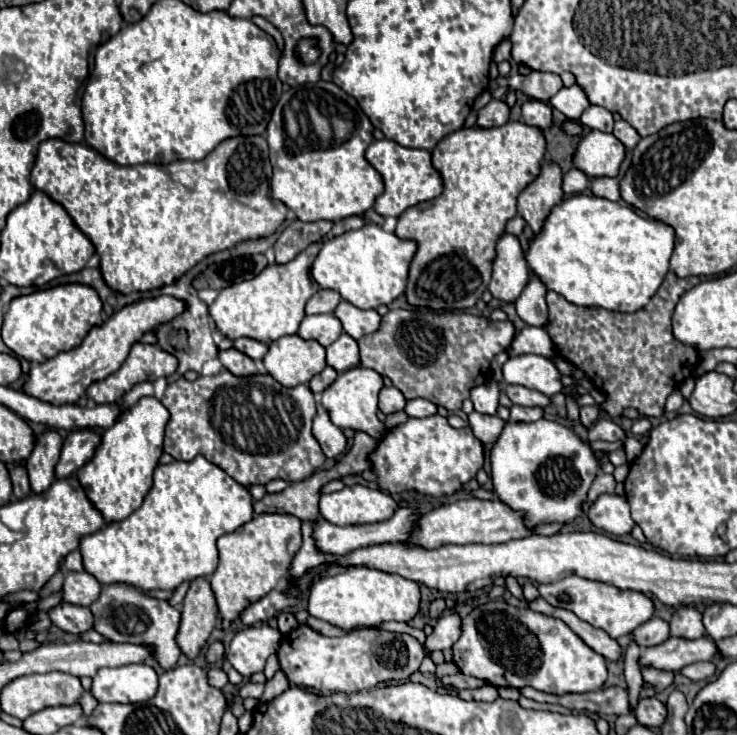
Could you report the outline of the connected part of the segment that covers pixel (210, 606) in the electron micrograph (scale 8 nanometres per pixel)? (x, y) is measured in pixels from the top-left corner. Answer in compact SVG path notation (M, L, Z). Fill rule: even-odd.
M196 578L182 604L182 620L176 634L180 652L194 660L202 652L208 636L216 626L216 602L206 578Z

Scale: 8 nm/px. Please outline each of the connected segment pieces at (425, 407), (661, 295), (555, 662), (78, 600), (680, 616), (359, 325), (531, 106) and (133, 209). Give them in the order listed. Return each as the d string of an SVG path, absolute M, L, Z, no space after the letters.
M416 398L416 400L410 400L404 408L404 412L412 418L426 418L426 416L434 416L438 414L438 406L428 402L428 400L422 400L422 398Z
M668 272L664 282L660 284L658 292L650 298L652 302L634 314L608 312L604 308L580 308L580 306L566 302L560 294L548 292L546 300L548 300L548 310L550 310L550 324L546 326L546 330L554 342L554 350L558 356L562 356L570 364L574 364L578 370L582 370L598 386L598 390L602 390L606 394L608 402L602 404L602 408L608 412L610 418L618 418L624 408L636 408L642 416L648 416L648 418L662 416L666 398L688 376L692 376L692 368L700 362L700 356L698 356L696 348L682 344L674 338L672 312L680 300L680 296L684 292L688 292L690 288L694 288L698 282L700 280L696 276L678 278L674 272Z
M492 600L474 608L462 622L462 636L452 646L454 662L462 674L484 680L494 688L536 688L546 694L580 694L600 690L606 682L606 660L586 646L562 620L550 618L530 608L514 608L504 600Z
M66 572L62 584L62 602L90 606L102 592L100 582L88 572Z
M680 606L670 620L670 634L678 638L700 638L704 636L704 622L702 612L694 606Z
M342 300L336 306L334 316L342 322L344 332L348 336L352 336L354 340L360 340L362 336L376 332L378 324L380 324L380 316L376 310L360 310L346 300Z
M528 100L522 106L522 118L528 126L534 126L538 130L546 130L554 124L554 116L552 116L552 108L546 102L540 100Z
M236 136L236 138L228 138L224 142L220 142L204 160L200 162L172 162L166 166L160 164L140 164L140 166L118 166L110 160L106 160L104 156L100 156L96 150L88 148L86 144L70 144L64 140L46 140L40 144L38 148L38 156L32 168L32 184L36 190L44 192L46 196L50 196L50 200L58 202L60 206L64 206L64 210L68 212L68 216L74 220L74 224L90 238L90 242L96 248L96 254L100 256L100 272L102 278L106 282L106 286L110 286L112 290L120 292L120 294L130 294L130 292L150 292L168 284L174 284L176 280L180 280L180 276L184 276L188 270L192 270L198 262L202 262L206 256L234 248L236 244L242 244L246 240L256 240L256 238L266 238L270 234L276 232L276 228L284 222L286 218L286 206L282 202L276 202L270 198L270 178L272 178L272 166L268 160L268 144L264 136Z

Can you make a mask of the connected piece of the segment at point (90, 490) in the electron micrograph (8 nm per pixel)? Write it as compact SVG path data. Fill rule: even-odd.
M142 398L102 434L102 442L96 448L94 458L76 472L76 480L106 524L128 518L140 508L144 496L152 488L152 472L162 454L162 436L168 416L168 410L156 398Z

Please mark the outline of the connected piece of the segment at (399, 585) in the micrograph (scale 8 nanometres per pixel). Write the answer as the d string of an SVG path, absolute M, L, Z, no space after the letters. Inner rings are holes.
M346 568L334 576L326 576L312 586L308 598L310 616L326 620L346 632L356 626L380 626L388 620L410 622L418 614L418 606L420 588L416 582L370 568Z

